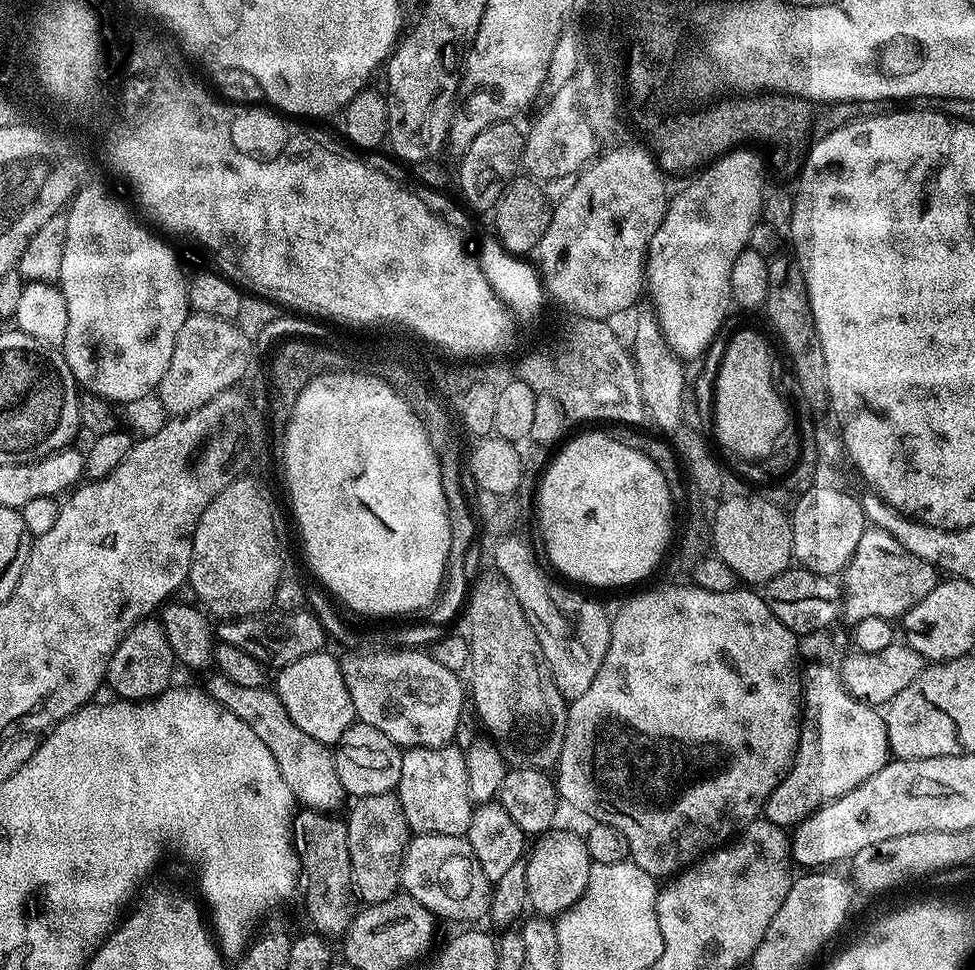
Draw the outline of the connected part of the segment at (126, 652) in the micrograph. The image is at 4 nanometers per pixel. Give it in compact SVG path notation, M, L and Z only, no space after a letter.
M145 618L130 629L126 638L122 638L118 650L114 650L110 658L106 684L116 691L115 695L121 700L149 700L159 692L164 692L173 683L172 664L176 663L176 655L170 650L164 625L159 619Z

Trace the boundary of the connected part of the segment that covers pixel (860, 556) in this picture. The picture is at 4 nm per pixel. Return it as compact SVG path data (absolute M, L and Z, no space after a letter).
M865 527L862 542L854 550L854 558L842 573L842 620L848 626L862 622L862 618L886 618L895 621L902 618L938 583L938 569L922 558L914 558L904 549L898 538L886 534L886 530Z

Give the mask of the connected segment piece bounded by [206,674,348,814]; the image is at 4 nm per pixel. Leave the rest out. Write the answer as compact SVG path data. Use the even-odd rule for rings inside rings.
M219 674L213 676L206 683L208 695L230 710L235 717L246 722L254 730L254 734L269 747L270 754L278 763L283 781L290 787L293 799L309 811L337 813L344 800L347 801L348 795L338 776L333 749L318 742L316 738L311 738L310 734L303 733L290 718L286 706L283 706L282 700L273 689L266 686L241 686Z

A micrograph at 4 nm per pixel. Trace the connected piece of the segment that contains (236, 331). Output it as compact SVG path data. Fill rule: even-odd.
M189 314L186 322L182 322L182 330L178 330L174 355L170 357L170 366L166 366L166 374L162 374L158 389L164 412L172 418L189 416L218 394L235 389L239 385L236 383L248 372L252 344L253 341L231 319Z

